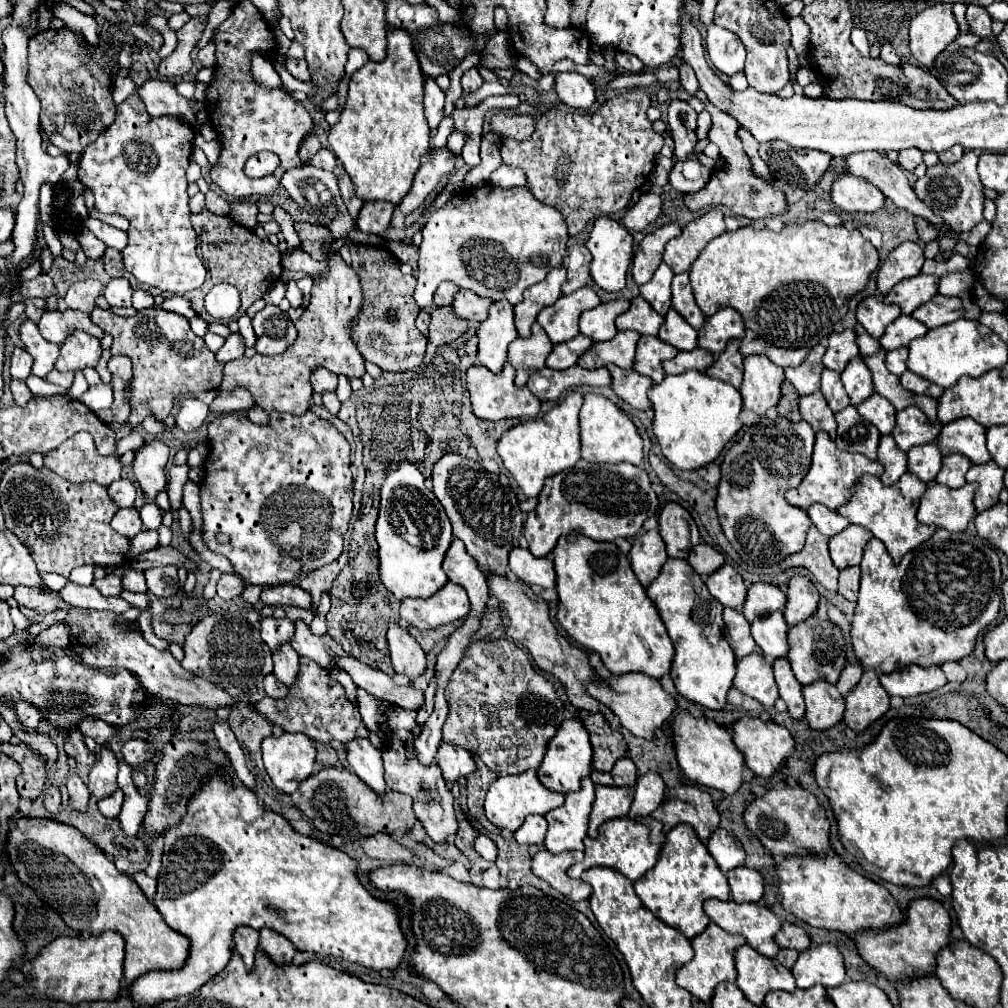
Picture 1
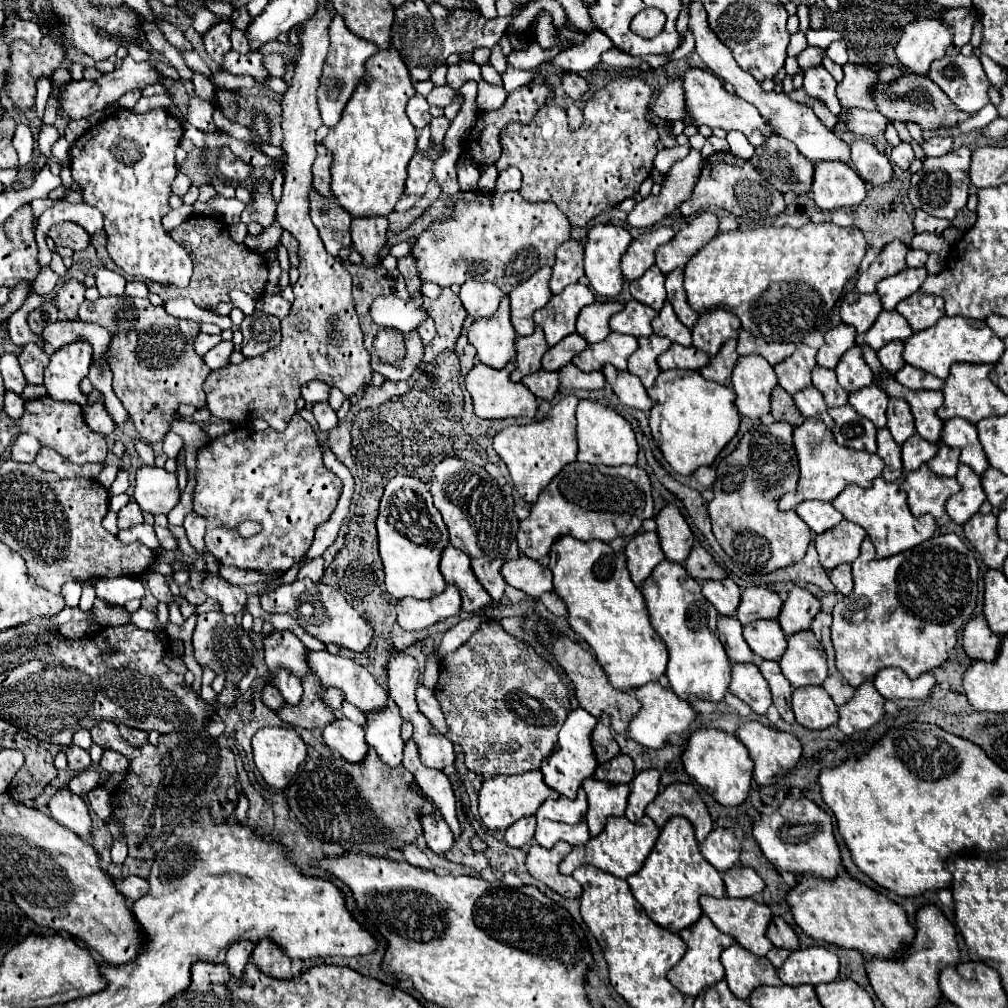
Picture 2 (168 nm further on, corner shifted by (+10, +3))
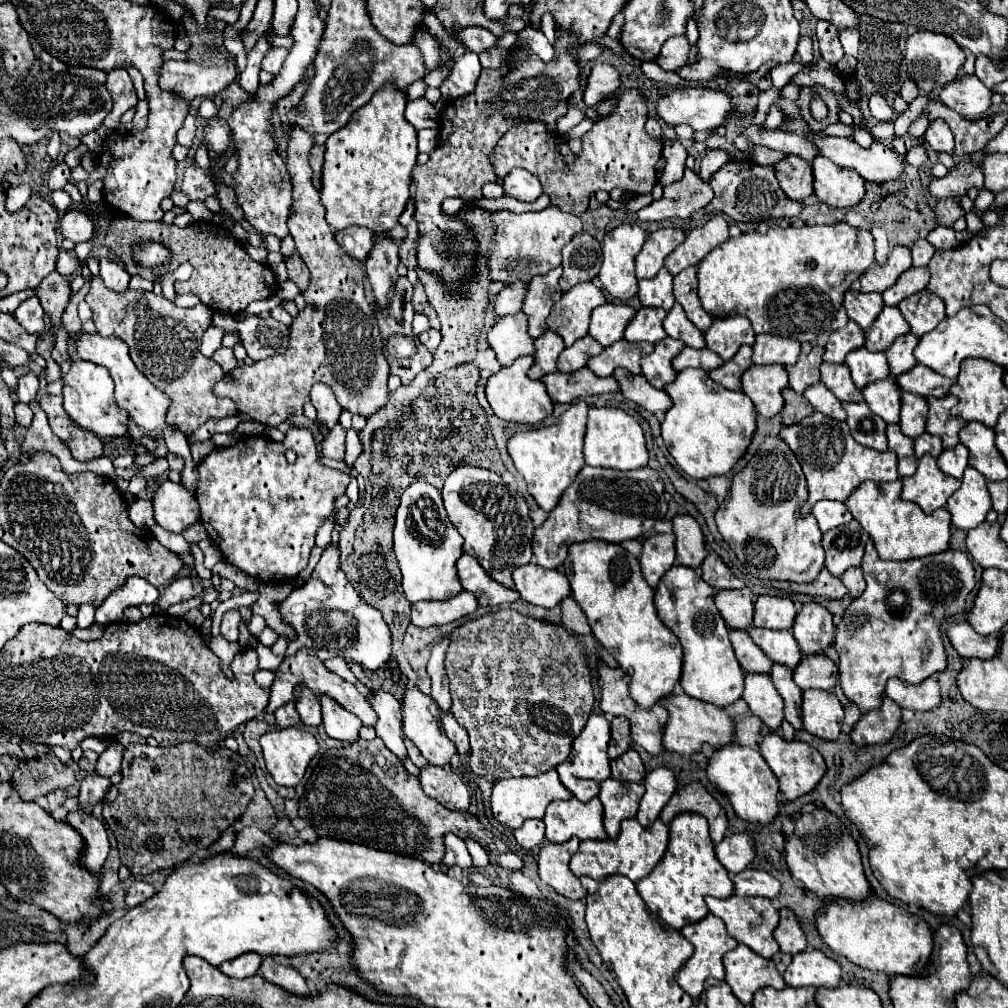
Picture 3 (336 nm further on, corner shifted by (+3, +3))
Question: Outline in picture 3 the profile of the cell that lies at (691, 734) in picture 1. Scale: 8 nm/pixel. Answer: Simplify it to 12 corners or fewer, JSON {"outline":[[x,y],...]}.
{"outline":[[715,749],[707,779],[741,819],[777,815],[777,777],[757,749]]}

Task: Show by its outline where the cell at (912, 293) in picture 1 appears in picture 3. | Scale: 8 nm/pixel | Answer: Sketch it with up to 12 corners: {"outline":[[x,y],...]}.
{"outline":[[911,267],[883,291],[885,305],[919,293],[929,283],[927,267]]}

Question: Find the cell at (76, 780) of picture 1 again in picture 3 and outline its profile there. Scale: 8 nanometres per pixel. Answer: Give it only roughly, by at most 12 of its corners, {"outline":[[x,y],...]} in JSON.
{"outline":[[81,809],[65,821],[83,835],[81,861],[97,875],[109,853],[103,821]]}

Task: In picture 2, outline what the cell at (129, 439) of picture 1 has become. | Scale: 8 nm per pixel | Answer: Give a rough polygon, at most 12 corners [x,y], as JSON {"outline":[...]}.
{"outline":[[138,297],[84,301],[142,441],[202,409],[198,321]]}

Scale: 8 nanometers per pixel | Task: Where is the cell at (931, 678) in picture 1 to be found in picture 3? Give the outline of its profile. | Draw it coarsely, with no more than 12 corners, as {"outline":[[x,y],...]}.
{"outline":[[929,677],[919,685],[889,679],[885,695],[899,707],[935,709],[939,683]]}

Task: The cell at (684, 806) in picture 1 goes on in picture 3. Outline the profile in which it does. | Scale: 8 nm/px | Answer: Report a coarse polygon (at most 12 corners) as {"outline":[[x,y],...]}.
{"outline":[[701,783],[673,793],[661,819],[699,813],[709,821],[711,841],[725,837],[727,817]]}

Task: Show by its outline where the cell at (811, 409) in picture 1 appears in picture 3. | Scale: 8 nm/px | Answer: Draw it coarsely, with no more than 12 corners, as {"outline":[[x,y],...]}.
{"outline":[[823,385],[807,387],[803,397],[811,407],[837,421],[845,411],[837,397]]}

